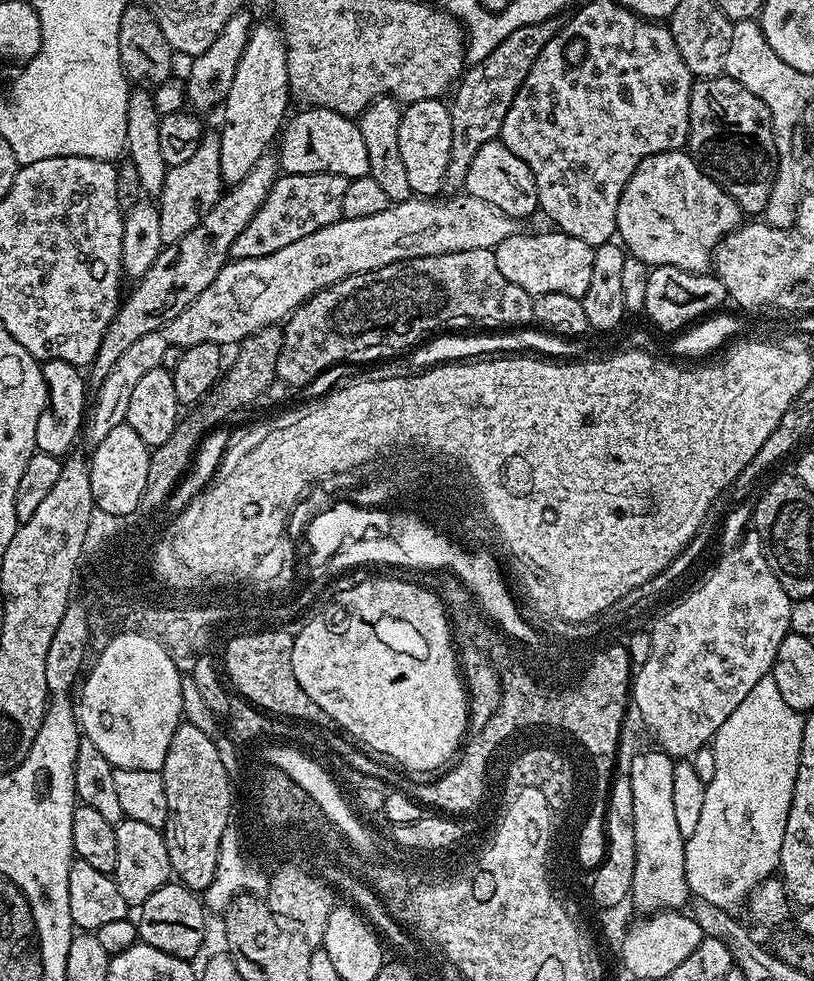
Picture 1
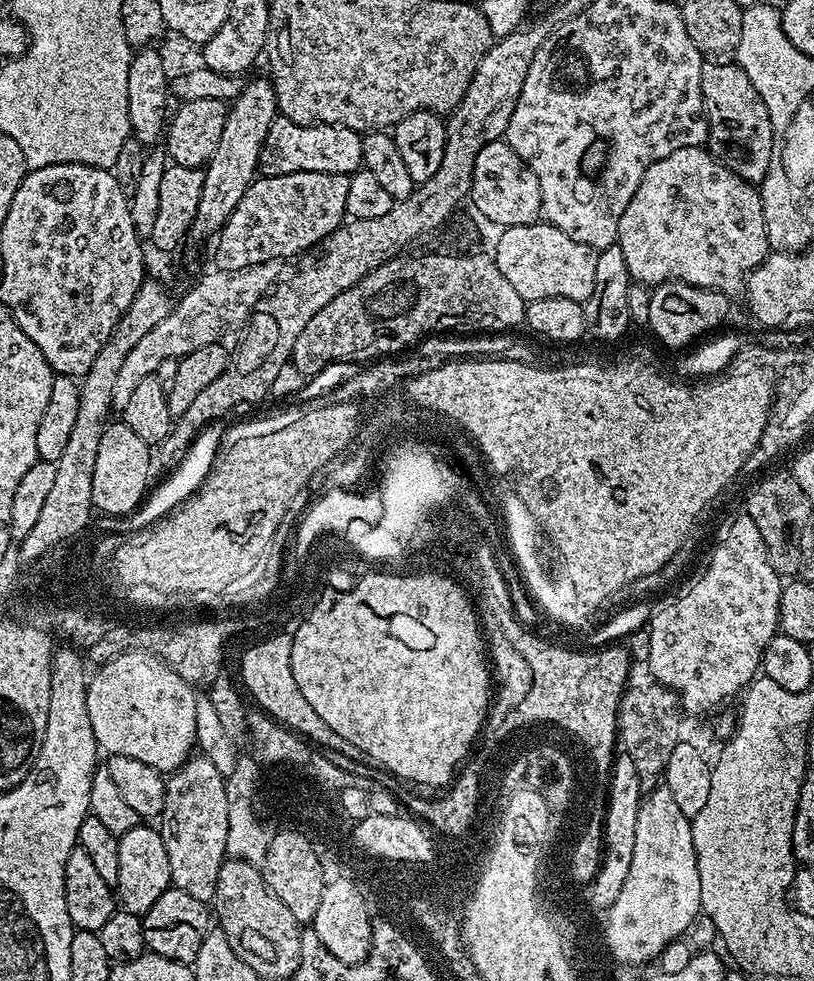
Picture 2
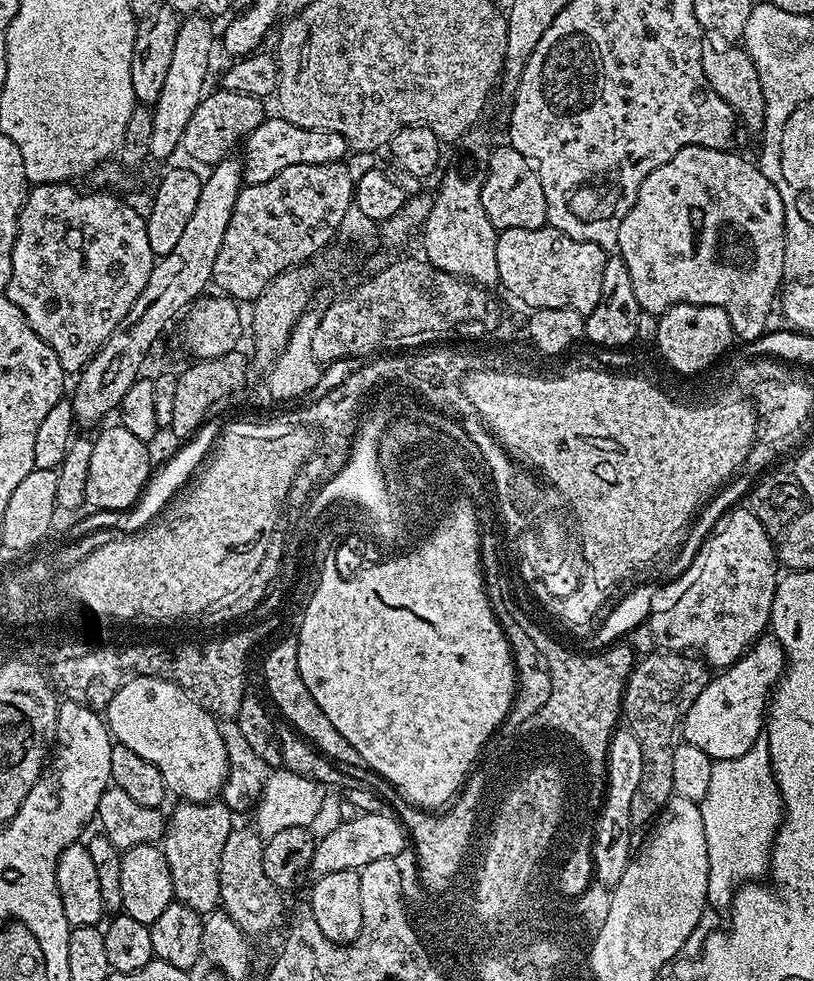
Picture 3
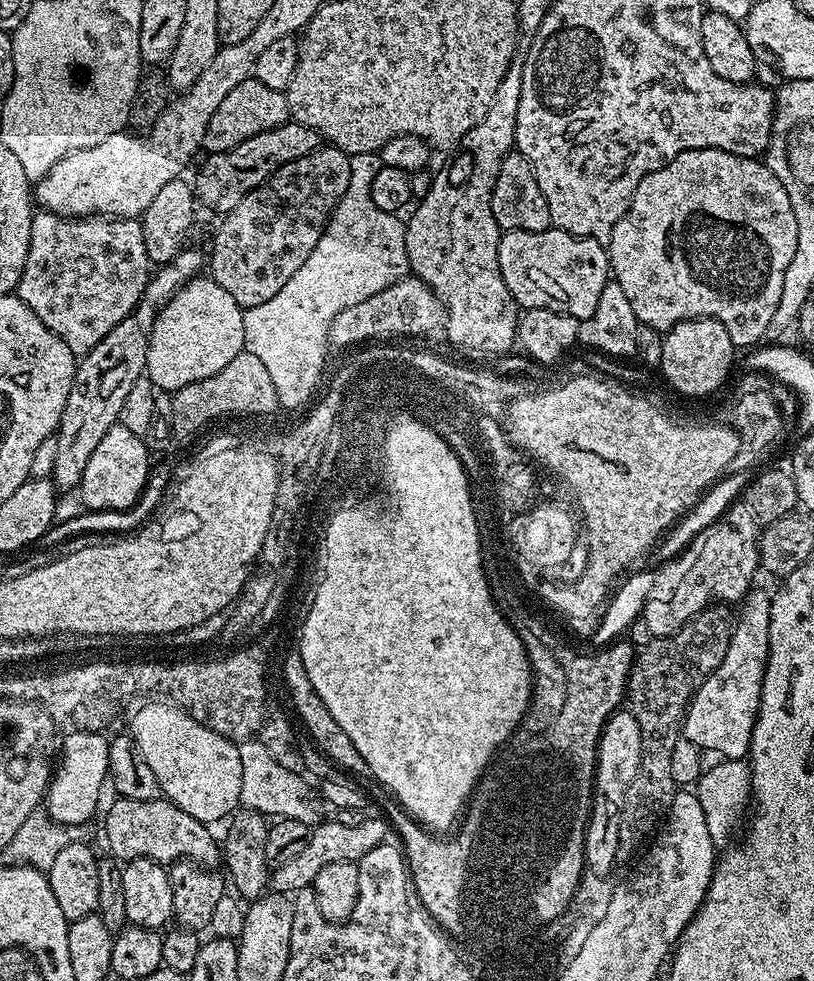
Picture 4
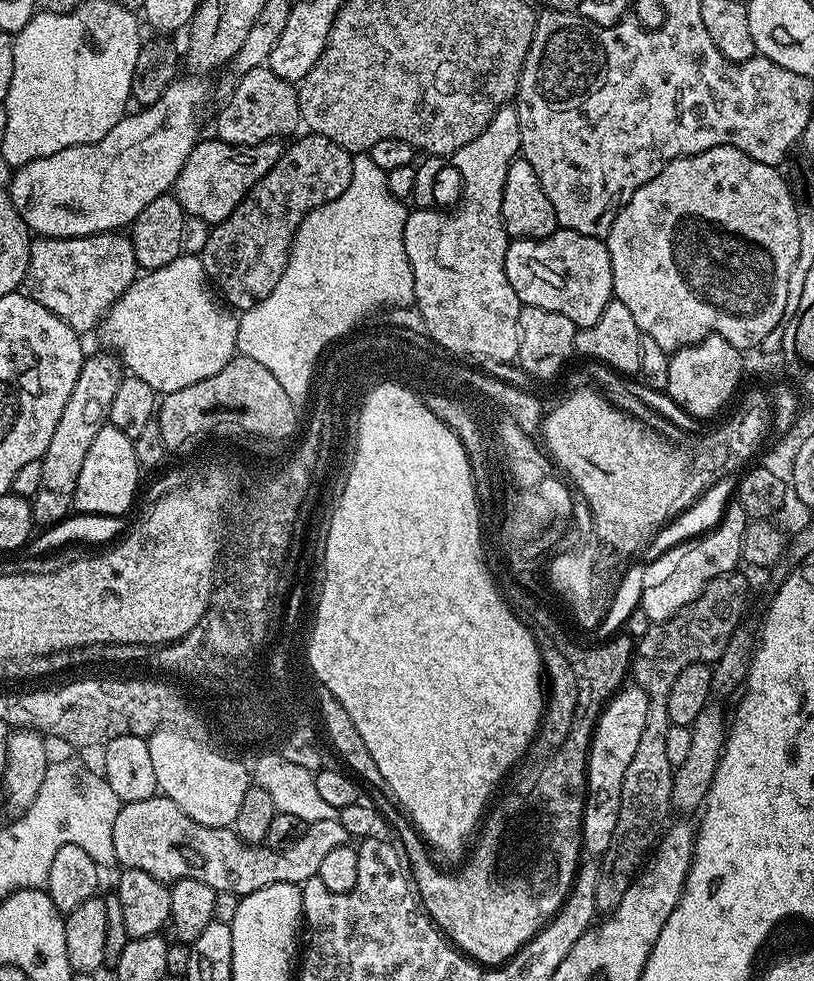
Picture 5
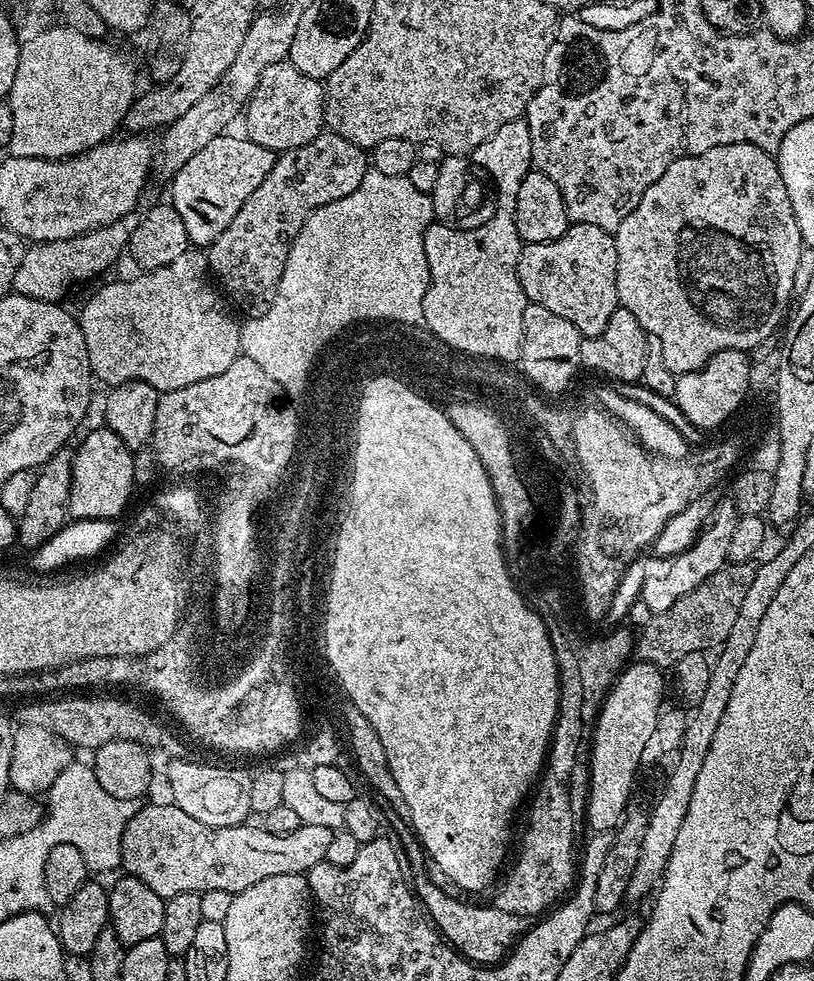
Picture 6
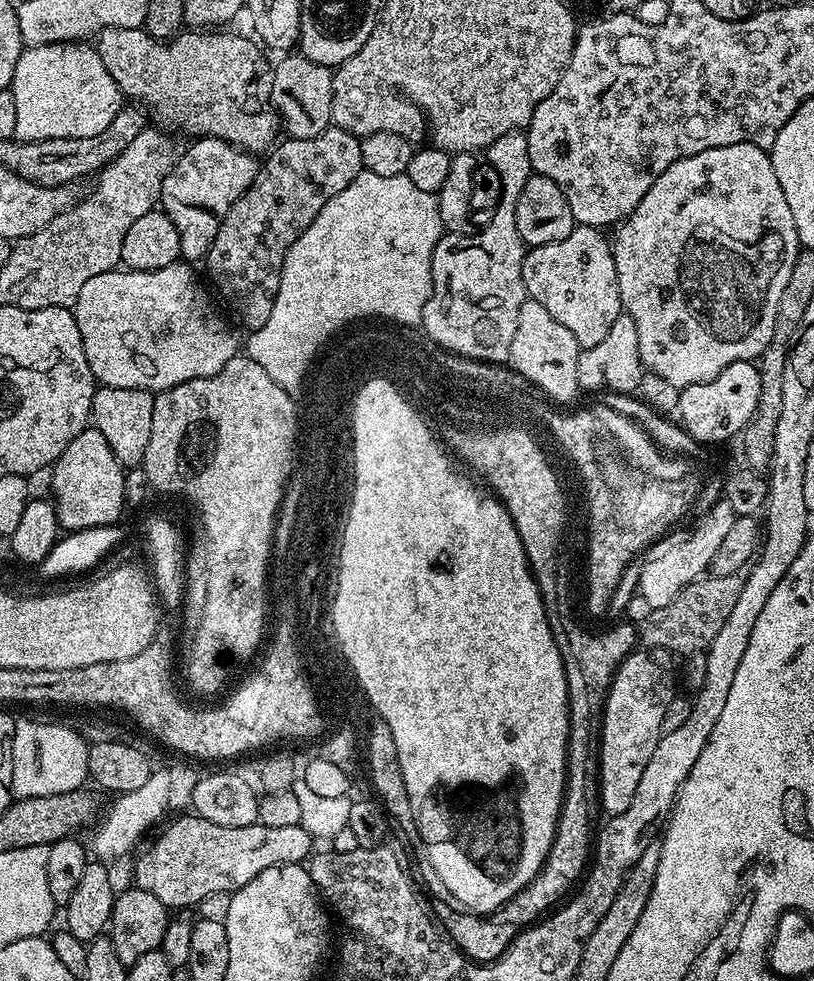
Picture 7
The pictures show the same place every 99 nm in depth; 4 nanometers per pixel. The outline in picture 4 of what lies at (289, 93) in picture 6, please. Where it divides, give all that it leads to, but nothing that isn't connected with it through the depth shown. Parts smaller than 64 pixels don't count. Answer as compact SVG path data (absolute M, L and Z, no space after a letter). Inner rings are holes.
M255 78L243 80L238 82L238 86L234 86L234 90L230 90L230 94L226 94L218 110L210 114L210 126L206 126L203 151L208 154L225 152L241 144L243 140L254 138L254 134L274 130L289 123L289 120L288 98L284 92L270 90L270 86Z

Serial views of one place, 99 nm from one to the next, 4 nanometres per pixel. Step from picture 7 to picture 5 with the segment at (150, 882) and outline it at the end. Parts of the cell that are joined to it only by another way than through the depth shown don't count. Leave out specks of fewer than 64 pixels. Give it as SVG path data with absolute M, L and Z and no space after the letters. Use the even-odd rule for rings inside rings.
M163 794L151 796L142 802L121 803L120 813L115 819L113 830L116 864L121 869L146 870L146 874L158 878L166 885L171 885L178 880L206 882L206 886L210 886L217 893L229 892L239 897L250 894L254 890L262 890L262 886L270 886L274 882L290 882L302 886L310 877L317 875L322 861L333 849L349 843L349 840L348 831L345 826L342 826L342 822L331 818L309 824L302 838L298 838L298 842L286 848L248 844L243 842L231 827L215 828L202 826L202 822L194 822L190 814L174 806L174 802L170 802L170 798L166 798Z

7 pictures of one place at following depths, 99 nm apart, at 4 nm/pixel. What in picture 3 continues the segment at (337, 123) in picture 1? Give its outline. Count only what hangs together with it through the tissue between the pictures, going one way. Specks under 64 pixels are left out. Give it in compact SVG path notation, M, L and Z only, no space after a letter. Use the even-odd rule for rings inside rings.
M276 114L274 118L266 118L243 141L242 180L245 185L266 182L274 178L286 166L314 166L322 162L341 162L349 155L350 149L342 134L334 134L326 130L314 130L294 126L294 122Z

